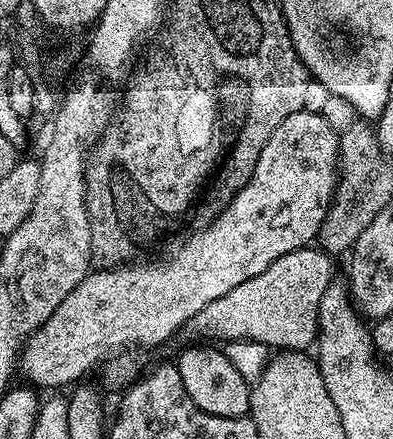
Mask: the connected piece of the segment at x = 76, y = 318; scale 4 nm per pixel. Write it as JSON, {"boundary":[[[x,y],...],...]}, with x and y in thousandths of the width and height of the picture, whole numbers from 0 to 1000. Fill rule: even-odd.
{"boundary":[[[768,253],[751,262],[730,262],[730,271],[720,271],[720,280],[710,280],[710,289],[700,289],[690,317],[679,317],[679,335],[669,335],[669,344],[659,353],[659,371],[649,371],[649,390],[639,399],[634,415],[595,444],[580,472],[537,510],[522,515],[519,522],[499,524],[483,538],[491,542],[483,549],[466,551],[422,595],[379,595],[372,604],[331,599],[300,604],[295,613],[247,613],[244,617],[226,620],[206,638],[201,654],[191,654],[191,663],[181,663],[181,672],[170,672],[170,681],[160,681],[160,690],[150,690],[150,699],[140,699],[140,718],[130,718],[130,727],[120,727],[120,736],[109,736],[109,745],[99,745],[66,777],[64,793],[53,797],[48,815],[51,856],[64,856],[76,868],[66,870],[97,888],[104,884],[145,891],[153,888],[145,886],[153,877],[178,875],[176,879],[183,879],[188,872],[196,872],[183,872],[183,868],[201,866],[224,841],[242,838],[247,829],[249,838],[270,818],[338,790],[328,786],[415,784],[448,749],[468,752],[478,743],[481,729],[506,708],[517,708],[517,699],[527,699],[527,690],[578,672],[578,663],[588,663],[588,654],[608,654],[608,645],[628,645],[628,636],[649,636],[649,626],[659,626],[659,617],[679,617],[679,608],[690,608],[690,599],[700,599],[700,590],[710,590],[753,567],[779,565],[804,542],[807,528],[817,522],[817,510],[827,503],[827,485],[835,481],[842,460],[847,460],[847,437],[858,431],[863,410],[858,387],[863,376],[860,323],[863,305],[835,287],[830,271],[817,267],[814,257]]]}

